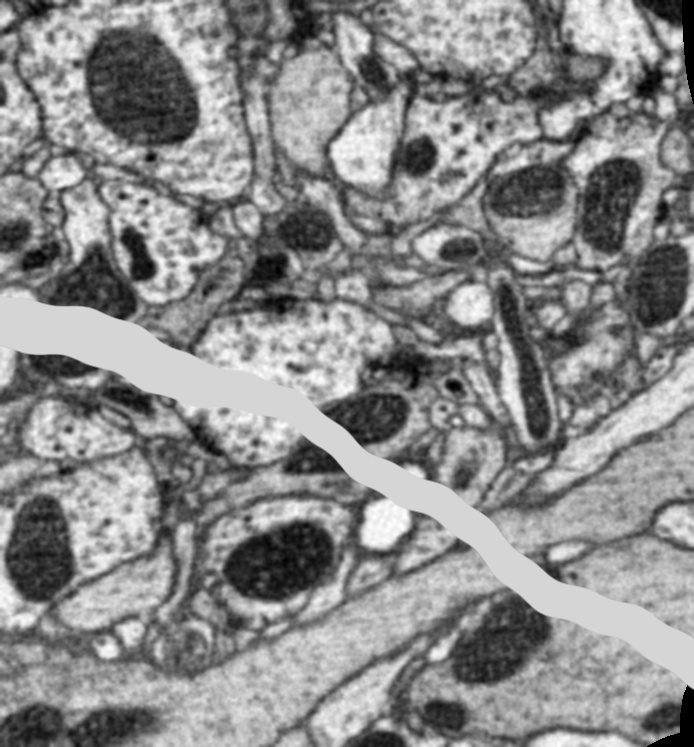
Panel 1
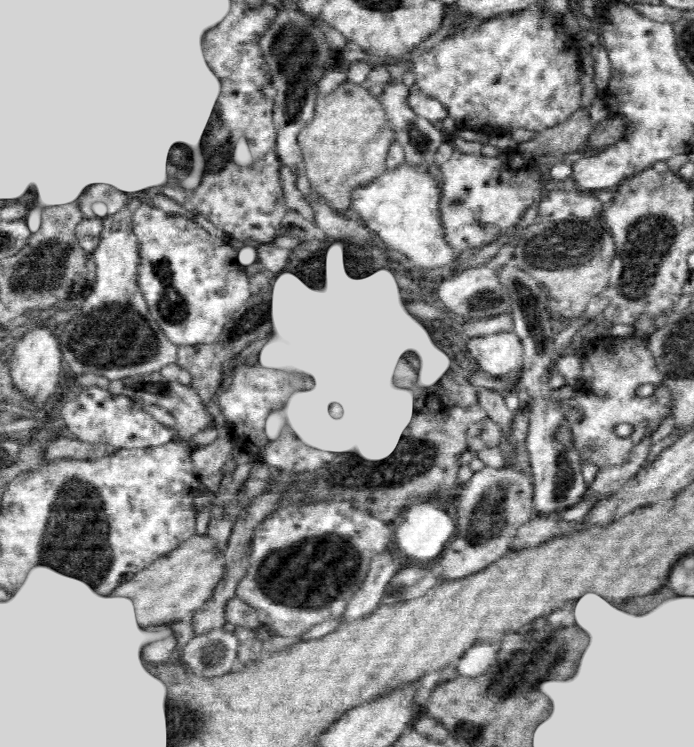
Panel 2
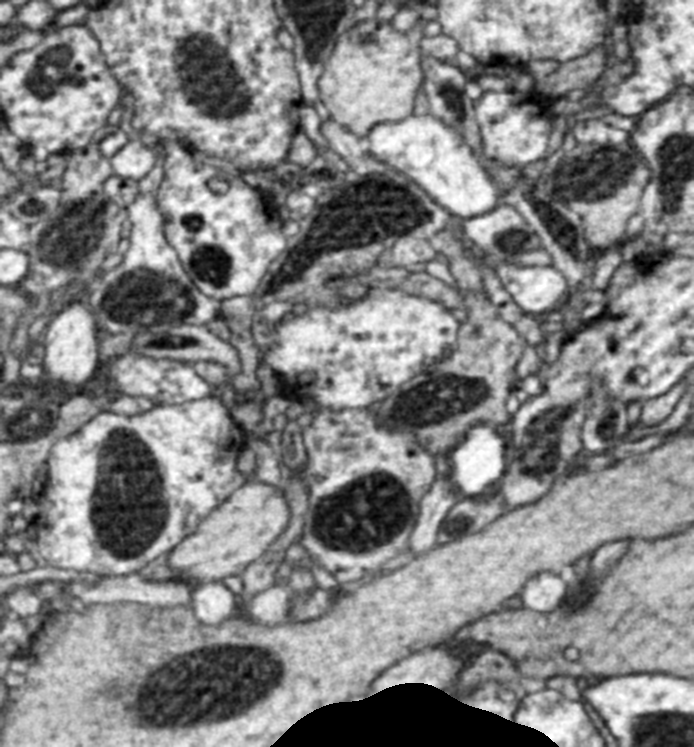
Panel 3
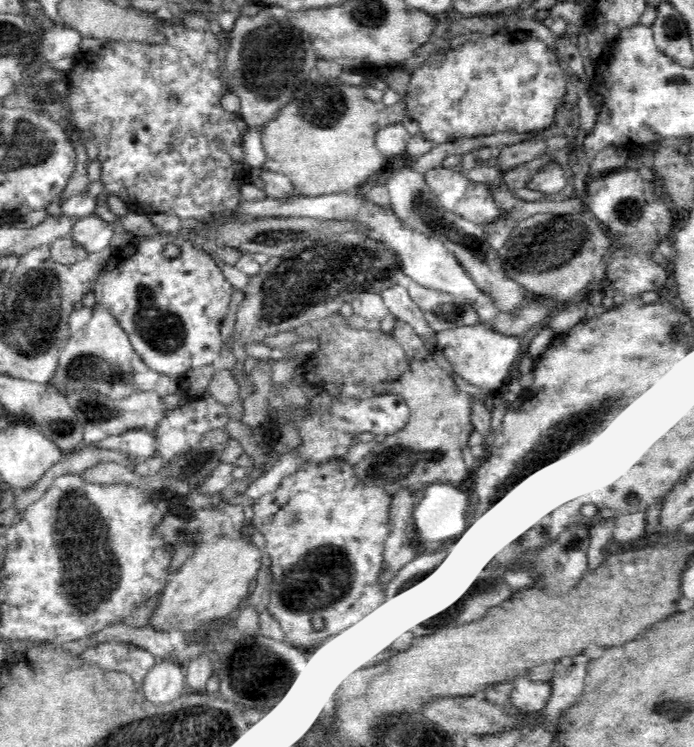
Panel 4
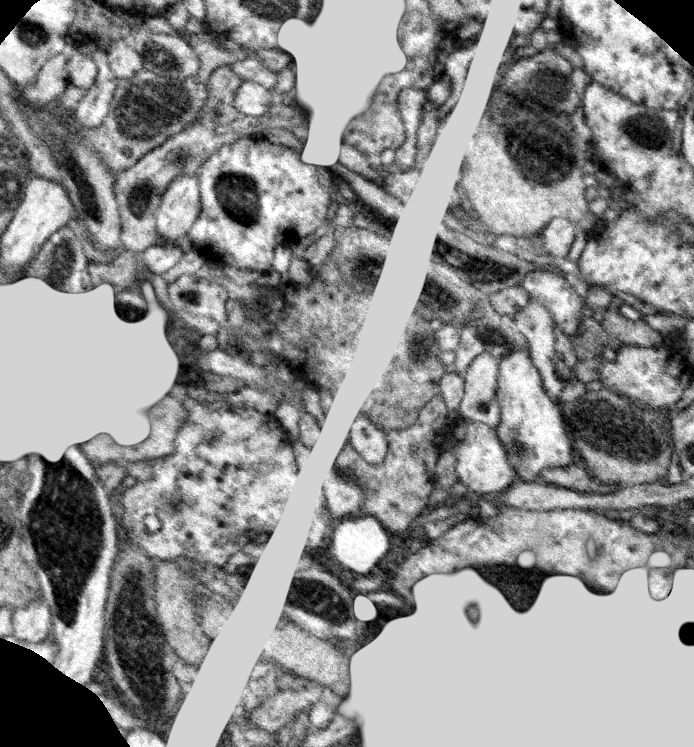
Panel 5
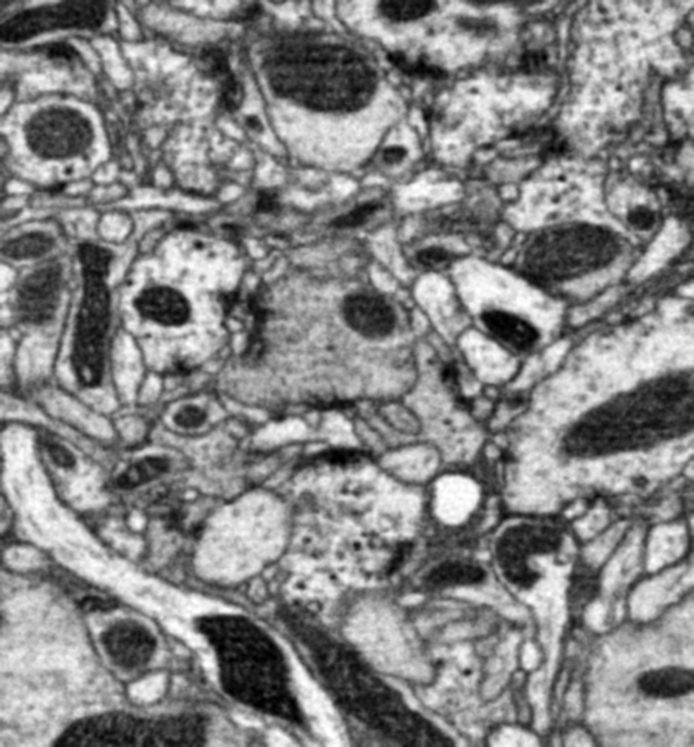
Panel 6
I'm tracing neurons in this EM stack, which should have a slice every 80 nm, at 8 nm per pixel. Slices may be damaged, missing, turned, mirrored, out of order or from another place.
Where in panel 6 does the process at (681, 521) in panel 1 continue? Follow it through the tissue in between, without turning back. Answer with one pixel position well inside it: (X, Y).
(668, 543)

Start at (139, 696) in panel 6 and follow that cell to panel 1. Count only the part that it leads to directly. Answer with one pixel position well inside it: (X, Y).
(132, 633)

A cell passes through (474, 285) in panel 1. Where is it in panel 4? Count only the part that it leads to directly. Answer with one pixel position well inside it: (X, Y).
(482, 357)

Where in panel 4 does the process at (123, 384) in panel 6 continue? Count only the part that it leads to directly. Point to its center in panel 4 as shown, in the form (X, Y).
(100, 356)

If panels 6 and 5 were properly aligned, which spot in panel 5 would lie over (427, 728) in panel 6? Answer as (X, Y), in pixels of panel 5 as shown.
(160, 688)

